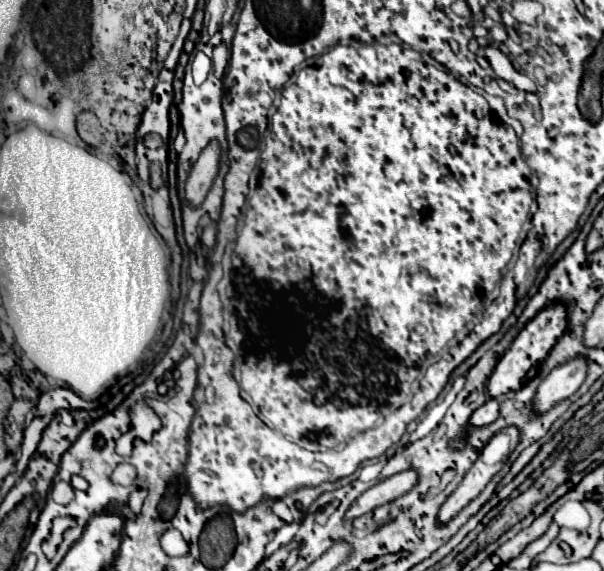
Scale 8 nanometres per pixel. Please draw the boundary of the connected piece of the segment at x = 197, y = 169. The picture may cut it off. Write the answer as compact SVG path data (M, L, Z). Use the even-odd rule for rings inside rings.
M212 141L212 145L204 149L200 159L192 167L190 177L186 181L186 201L192 207L202 207L206 193L210 191L214 177L218 173L218 159L220 159L220 147L216 141Z

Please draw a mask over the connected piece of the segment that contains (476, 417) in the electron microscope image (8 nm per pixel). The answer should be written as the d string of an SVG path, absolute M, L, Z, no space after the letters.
M488 399L482 407L478 407L470 419L470 425L488 425L492 421L496 421L496 417L500 415L500 403L498 399Z

